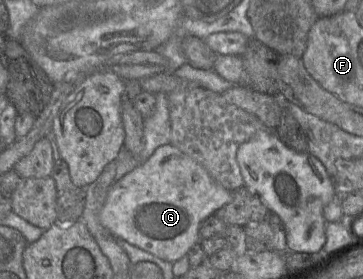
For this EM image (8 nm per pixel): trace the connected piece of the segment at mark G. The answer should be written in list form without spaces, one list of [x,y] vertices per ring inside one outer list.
[[[166,144],[158,147],[145,162],[112,185],[99,213],[99,221],[116,239],[123,239],[162,260],[174,263],[200,242],[201,223],[232,199],[233,191],[218,184],[200,163],[172,144]]]

